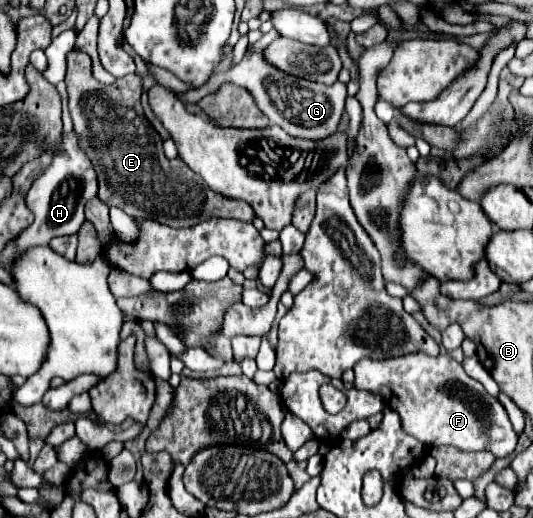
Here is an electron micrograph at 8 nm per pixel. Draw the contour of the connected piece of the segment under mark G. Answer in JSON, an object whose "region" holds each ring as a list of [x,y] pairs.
{"region":[[[246,50],[242,62],[238,62],[234,68],[230,68],[222,78],[228,82],[248,88],[248,92],[254,96],[258,108],[270,118],[270,124],[278,124],[288,134],[308,140],[320,140],[338,130],[340,118],[344,114],[344,100],[346,100],[346,84],[334,82],[332,86],[304,80],[304,78],[292,78],[290,74],[284,74],[276,70],[270,62],[264,62],[264,52]]]}

